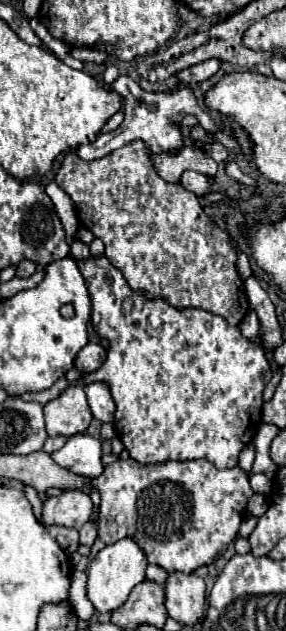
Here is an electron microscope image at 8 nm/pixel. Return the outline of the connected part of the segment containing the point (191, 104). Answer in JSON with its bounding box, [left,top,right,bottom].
[77,75,213,161]

